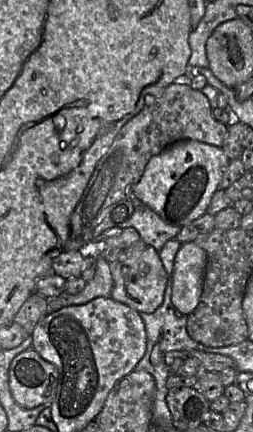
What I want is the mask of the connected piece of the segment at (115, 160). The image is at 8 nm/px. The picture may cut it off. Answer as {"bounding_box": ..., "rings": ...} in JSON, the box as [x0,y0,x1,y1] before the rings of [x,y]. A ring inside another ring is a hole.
{"bounding_box":[66,80,228,250],"rings":[[[187,80],[170,84],[119,131],[108,151],[98,161],[94,172],[70,216],[66,250],[92,249],[93,230],[103,220],[107,208],[121,200],[131,199],[133,187],[141,179],[149,159],[168,146],[184,140],[196,140],[216,147],[223,144],[228,125],[212,116],[207,97],[191,88]]]}

